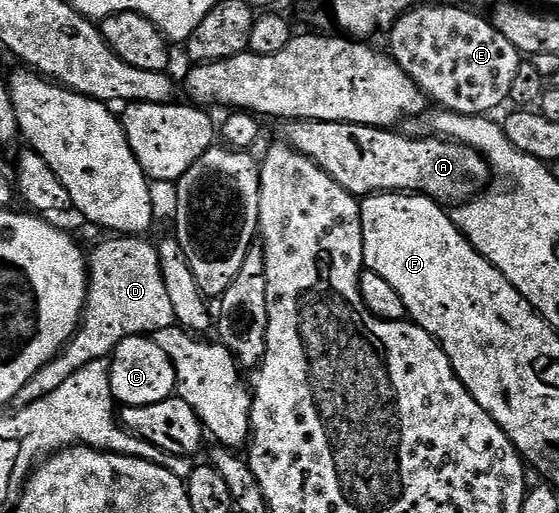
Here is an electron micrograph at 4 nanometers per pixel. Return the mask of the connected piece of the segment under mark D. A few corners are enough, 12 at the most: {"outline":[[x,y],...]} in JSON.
{"outline":[[110,236],[88,254],[82,320],[39,395],[125,338],[175,325],[158,251]]}

